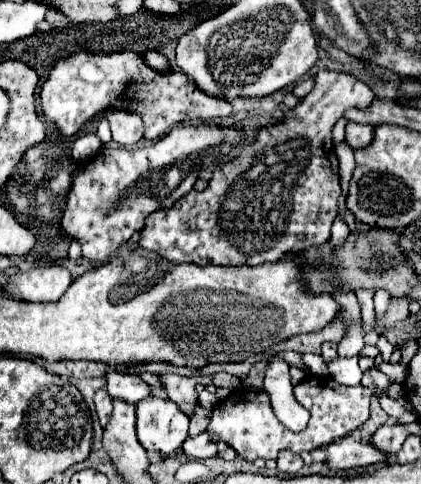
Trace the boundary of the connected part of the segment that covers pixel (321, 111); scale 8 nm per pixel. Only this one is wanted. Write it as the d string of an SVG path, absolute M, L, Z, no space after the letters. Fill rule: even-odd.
M320 70L314 78L314 88L304 96L300 98L300 104L296 108L292 108L282 120L278 120L276 124L268 124L266 128L262 128L254 142L244 148L232 162L226 162L222 164L222 168L216 168L214 170L214 176L208 184L208 188L204 192L196 192L196 190L190 190L184 198L180 198L176 204L172 204L168 210L156 210L152 212L148 218L146 218L146 226L144 230L140 232L140 248L144 250L150 250L150 252L156 252L168 260L174 260L174 262L194 262L194 264L200 264L200 266L258 266L258 264L264 264L264 262L278 262L278 260L284 260L284 258L292 258L300 252L304 252L306 248L310 246L320 246L324 242L328 242L330 238L330 226L338 214L338 196L340 196L340 178L338 178L338 158L334 154L334 142L332 142L332 128L336 124L338 118L342 118L344 110L348 108L366 108L370 106L370 102L374 100L374 92L370 92L370 88L360 82L358 78L350 76L350 74L344 74L344 72L328 72L328 70Z

